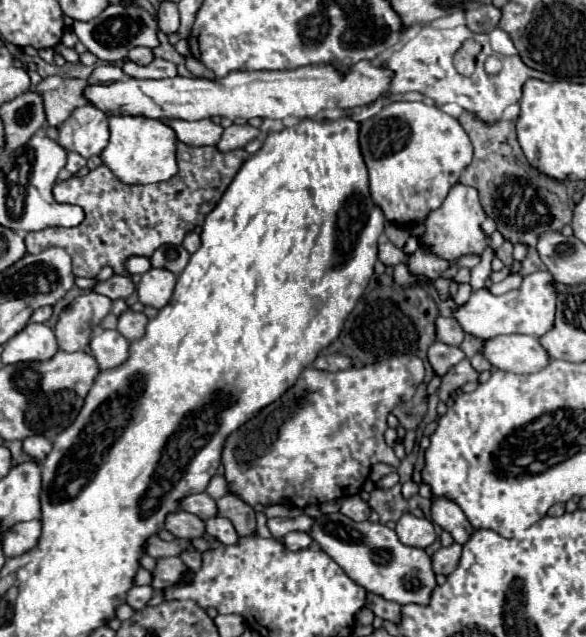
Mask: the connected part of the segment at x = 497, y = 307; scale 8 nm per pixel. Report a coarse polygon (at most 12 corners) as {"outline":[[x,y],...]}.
{"outline":[[549,271],[523,277],[519,289],[471,291],[453,309],[479,339],[553,327]]}

